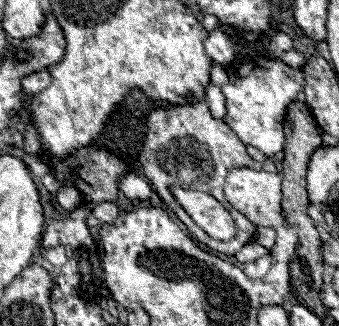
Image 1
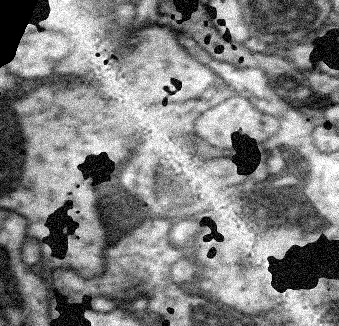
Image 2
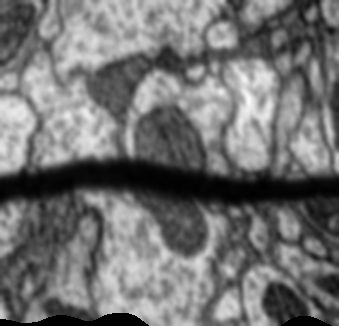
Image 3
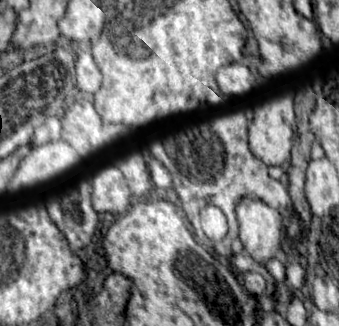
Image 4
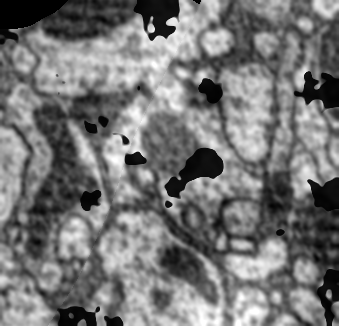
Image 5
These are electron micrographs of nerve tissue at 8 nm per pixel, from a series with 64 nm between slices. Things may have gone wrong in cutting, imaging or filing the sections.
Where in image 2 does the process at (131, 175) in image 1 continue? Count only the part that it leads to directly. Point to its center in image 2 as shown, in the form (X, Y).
(180, 232)

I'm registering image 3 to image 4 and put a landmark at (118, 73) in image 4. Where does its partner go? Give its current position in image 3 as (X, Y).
(79, 12)

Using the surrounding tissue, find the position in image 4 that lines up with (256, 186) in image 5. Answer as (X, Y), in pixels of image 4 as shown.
(279, 196)

